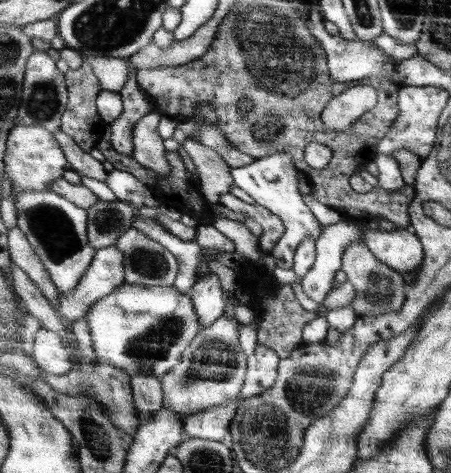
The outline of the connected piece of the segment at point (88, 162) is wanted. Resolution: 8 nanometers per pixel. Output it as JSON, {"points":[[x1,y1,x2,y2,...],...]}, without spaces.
{"points":[[61,129,54,132,54,137,61,145,61,149,65,151,65,157,72,164,73,171,79,173,86,182,94,179,104,183,107,171,103,167,101,159,94,158,90,152,81,149,74,142,74,139]]}

